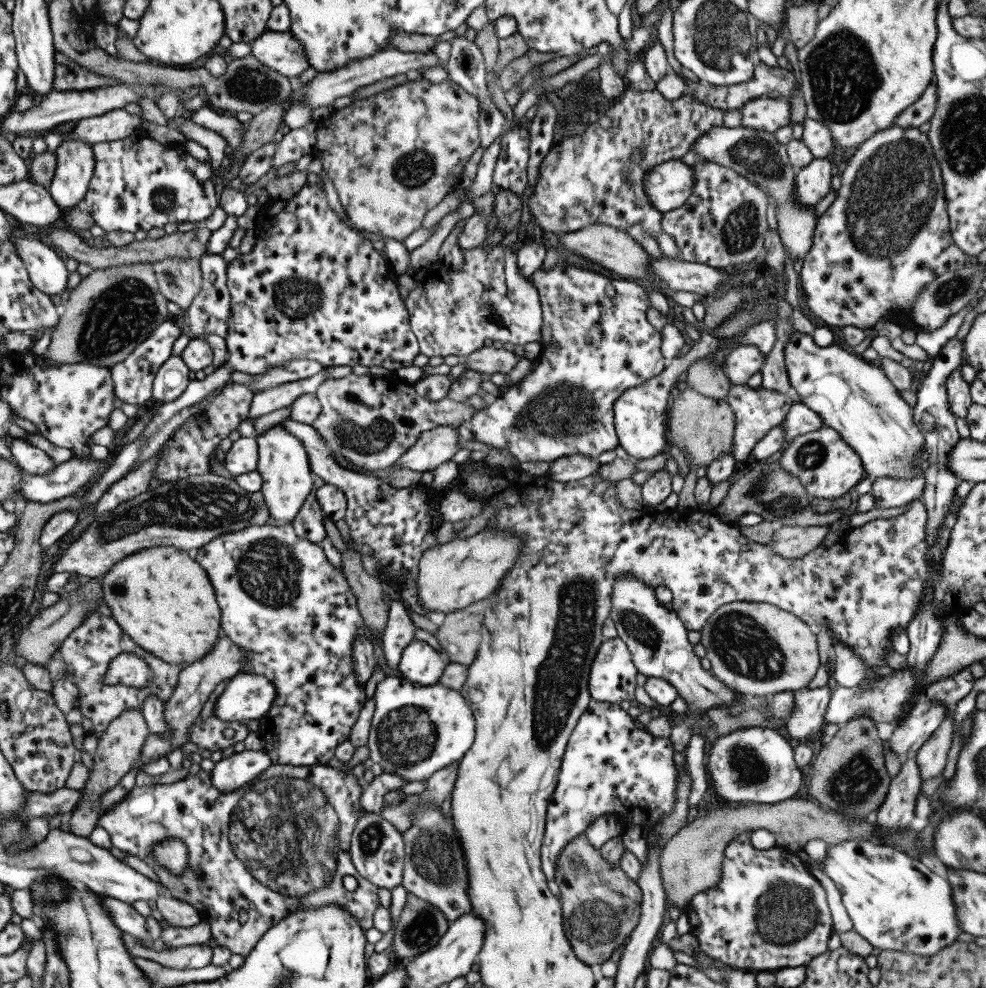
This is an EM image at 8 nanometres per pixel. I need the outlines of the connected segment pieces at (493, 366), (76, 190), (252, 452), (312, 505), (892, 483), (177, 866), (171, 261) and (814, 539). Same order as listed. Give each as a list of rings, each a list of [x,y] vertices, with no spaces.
[[[496,344],[492,347],[484,346],[480,350],[472,352],[467,357],[461,358],[461,362],[468,370],[486,372],[492,375],[508,374],[521,359],[516,358],[514,352]]]
[[[66,133],[64,142],[54,151],[56,168],[47,189],[62,211],[79,206],[86,198],[96,162],[92,145]]]
[[[240,437],[226,452],[223,466],[235,478],[248,472],[257,471],[258,458],[257,437]]]
[[[314,491],[306,498],[300,512],[296,515],[296,519],[291,525],[299,538],[318,543],[327,536],[324,524],[325,516]]]
[[[922,475],[911,480],[886,477],[877,478],[871,494],[874,496],[876,507],[889,509],[919,500],[924,495],[925,489],[926,482]]]
[[[168,837],[152,847],[154,862],[162,868],[166,868],[170,874],[182,876],[188,868],[188,845],[178,837]]]
[[[166,258],[154,263],[154,273],[159,291],[186,312],[194,297],[201,291],[203,274],[199,260]]]
[[[784,526],[776,527],[771,539],[771,547],[782,558],[802,558],[823,544],[824,537],[831,529],[830,526]]]

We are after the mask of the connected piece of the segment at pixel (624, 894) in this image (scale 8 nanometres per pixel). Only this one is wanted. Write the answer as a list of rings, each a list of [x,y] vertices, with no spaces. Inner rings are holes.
[[[580,834],[564,846],[556,860],[554,880],[560,889],[564,932],[576,957],[588,966],[602,965],[618,947],[626,944],[638,924],[642,891],[620,864],[606,862],[600,850]]]

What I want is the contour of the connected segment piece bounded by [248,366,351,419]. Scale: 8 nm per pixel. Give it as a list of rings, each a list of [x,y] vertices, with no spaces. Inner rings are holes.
[[[328,366],[310,378],[282,383],[268,390],[253,395],[248,419],[257,419],[260,416],[274,412],[278,408],[286,408],[302,394],[315,393],[320,383],[326,379],[339,379],[351,373],[351,366]]]

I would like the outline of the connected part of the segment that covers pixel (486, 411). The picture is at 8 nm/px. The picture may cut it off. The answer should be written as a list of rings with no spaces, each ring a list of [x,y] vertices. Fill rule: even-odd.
[[[558,262],[552,268],[540,268],[532,275],[533,285],[539,292],[539,298],[542,307],[542,330],[540,330],[540,343],[542,344],[540,356],[532,363],[530,373],[520,382],[507,386],[506,392],[502,396],[492,400],[483,409],[476,410],[471,418],[466,422],[470,432],[474,434],[473,440],[482,442],[492,448],[508,448],[510,453],[520,461],[545,461],[551,463],[558,458],[571,456],[572,454],[582,454],[587,458],[597,459],[600,454],[607,450],[615,450],[619,445],[619,438],[614,426],[614,401],[624,393],[624,390],[640,386],[646,380],[660,374],[664,370],[666,360],[661,352],[661,334],[646,319],[646,310],[650,308],[650,297],[648,297],[648,288],[646,284],[632,281],[629,279],[610,279],[598,272],[586,270],[577,266],[571,266],[568,262]],[[606,286],[612,286],[616,291],[615,296],[606,294]]]

